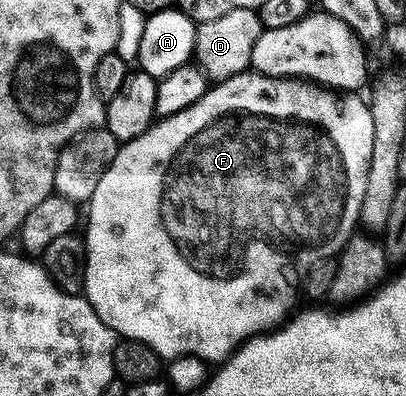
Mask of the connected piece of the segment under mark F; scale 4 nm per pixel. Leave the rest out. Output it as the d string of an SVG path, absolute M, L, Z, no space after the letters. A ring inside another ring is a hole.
M255 70L239 72L229 80L213 83L204 96L186 110L157 119L138 138L117 147L112 165L106 174L102 174L98 190L94 190L91 200L86 204L88 232L82 277L83 295L106 322L106 326L115 330L117 337L140 340L154 349L161 358L197 356L205 362L223 362L245 340L267 334L289 319L290 313L297 307L296 292L298 296L302 270L312 268L319 260L335 257L344 251L344 245L357 231L362 194L366 194L370 154L374 150L372 109L360 94L341 94L324 86L311 88L308 84L311 83L300 78L264 76Z

